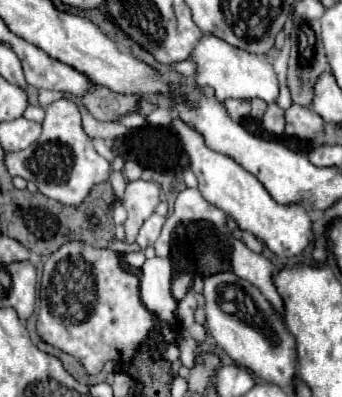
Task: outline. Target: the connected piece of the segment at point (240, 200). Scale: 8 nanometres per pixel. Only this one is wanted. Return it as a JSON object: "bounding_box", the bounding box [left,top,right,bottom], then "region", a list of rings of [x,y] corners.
{"bounding_box":[172,116,316,258],"region":[[[174,116],[174,120],[172,120],[172,128],[178,132],[178,136],[190,156],[190,162],[192,162],[190,170],[196,174],[196,178],[200,182],[200,194],[210,204],[218,206],[222,212],[226,212],[230,218],[234,218],[238,228],[254,234],[258,240],[264,242],[266,248],[270,248],[274,254],[284,256],[284,258],[298,256],[314,242],[316,236],[312,232],[312,220],[310,220],[304,204],[278,204],[256,176],[246,172],[232,158],[206,148],[202,136],[198,136],[198,132],[194,132],[194,128],[190,128],[182,120],[178,120],[178,116]]]}

